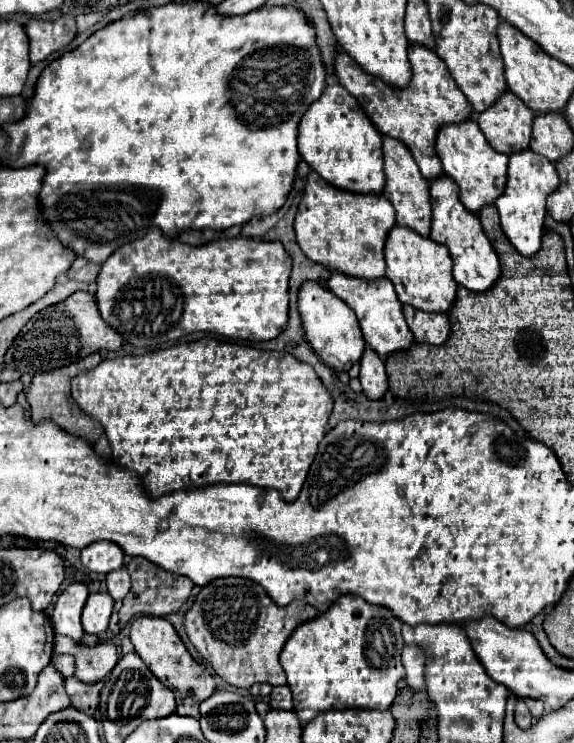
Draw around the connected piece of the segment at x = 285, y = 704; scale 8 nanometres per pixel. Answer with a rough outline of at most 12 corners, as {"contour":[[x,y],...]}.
{"contour":[[273,687],[269,705],[273,709],[291,709],[291,691]]}

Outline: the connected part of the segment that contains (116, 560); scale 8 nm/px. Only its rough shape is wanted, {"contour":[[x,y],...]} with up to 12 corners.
{"contour":[[109,541],[81,551],[81,561],[95,573],[123,567],[125,553]]}

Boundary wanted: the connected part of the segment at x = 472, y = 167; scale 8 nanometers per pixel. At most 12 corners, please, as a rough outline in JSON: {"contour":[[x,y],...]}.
{"contour":[[473,119],[443,125],[435,149],[467,211],[493,205],[509,157]]}

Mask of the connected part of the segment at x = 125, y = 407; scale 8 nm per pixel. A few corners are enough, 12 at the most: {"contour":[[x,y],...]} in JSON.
{"contour":[[215,337],[101,361],[71,395],[155,497],[291,503],[333,399]]}

